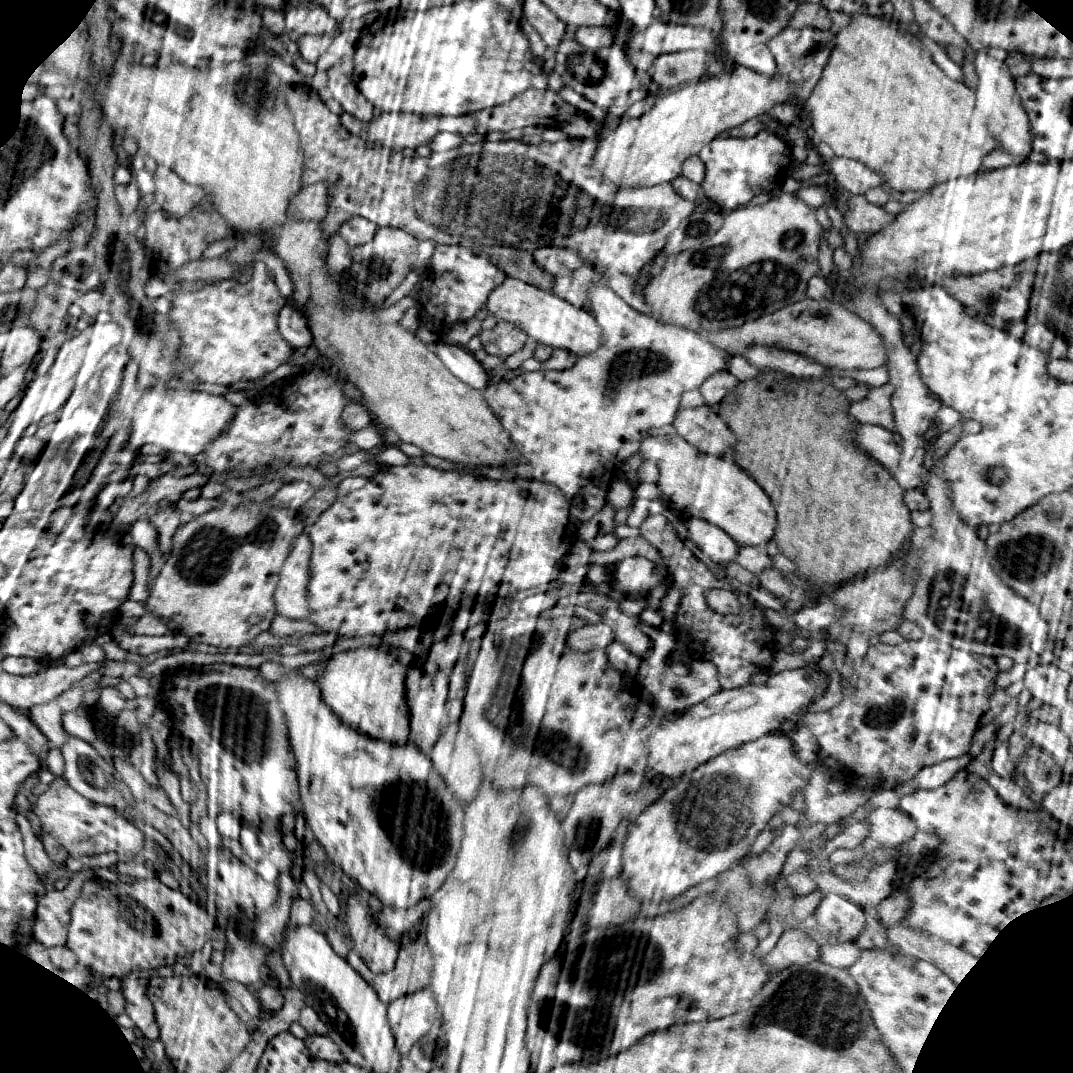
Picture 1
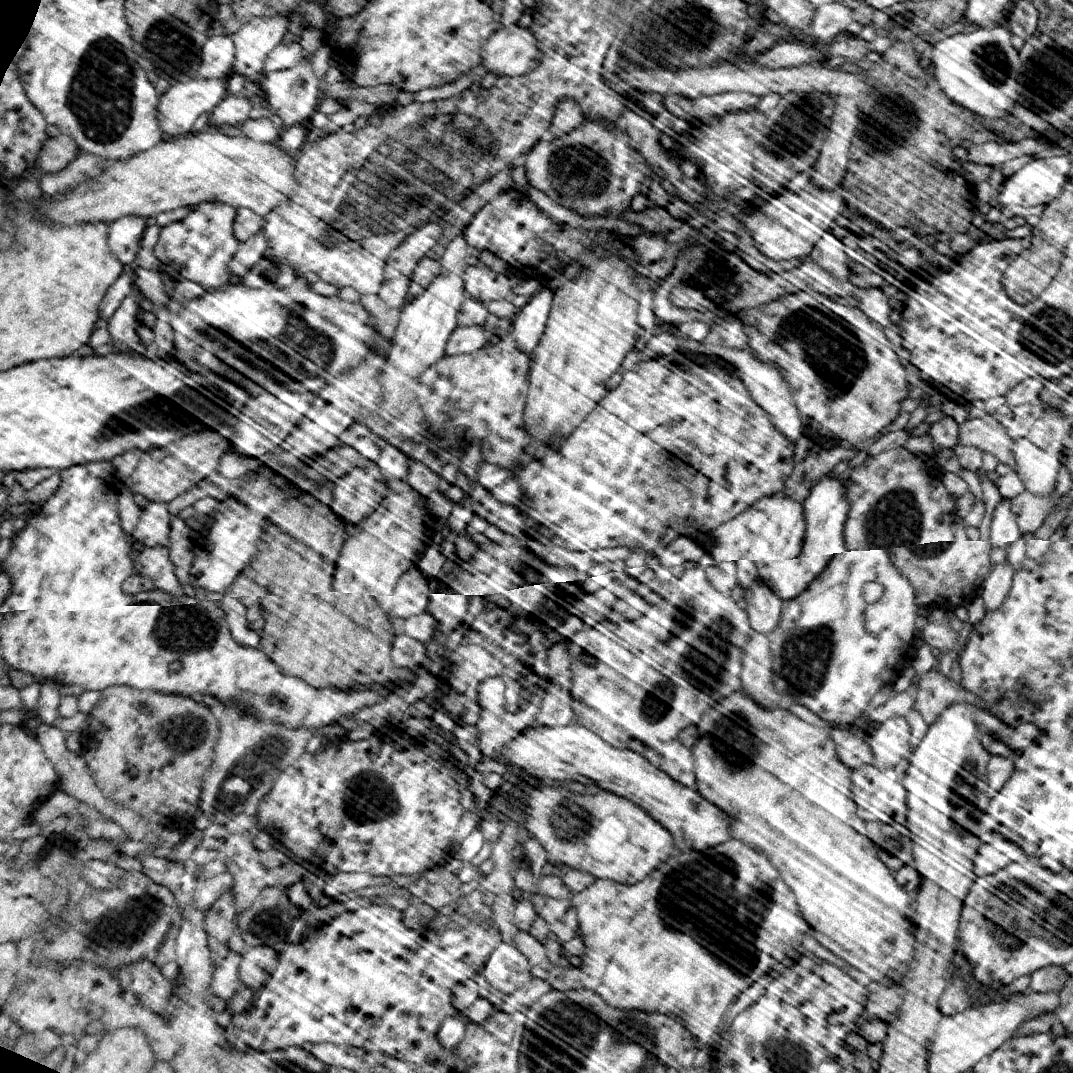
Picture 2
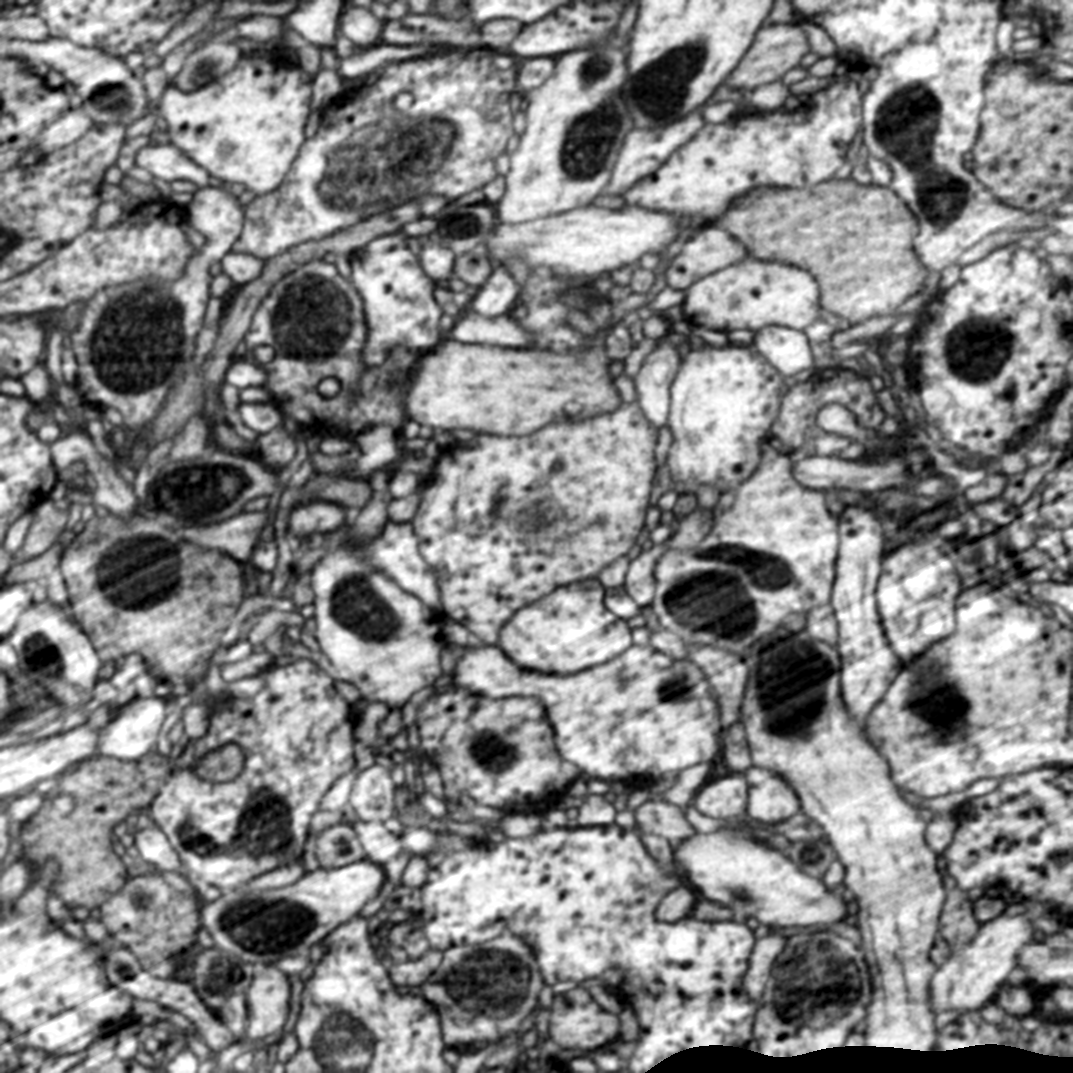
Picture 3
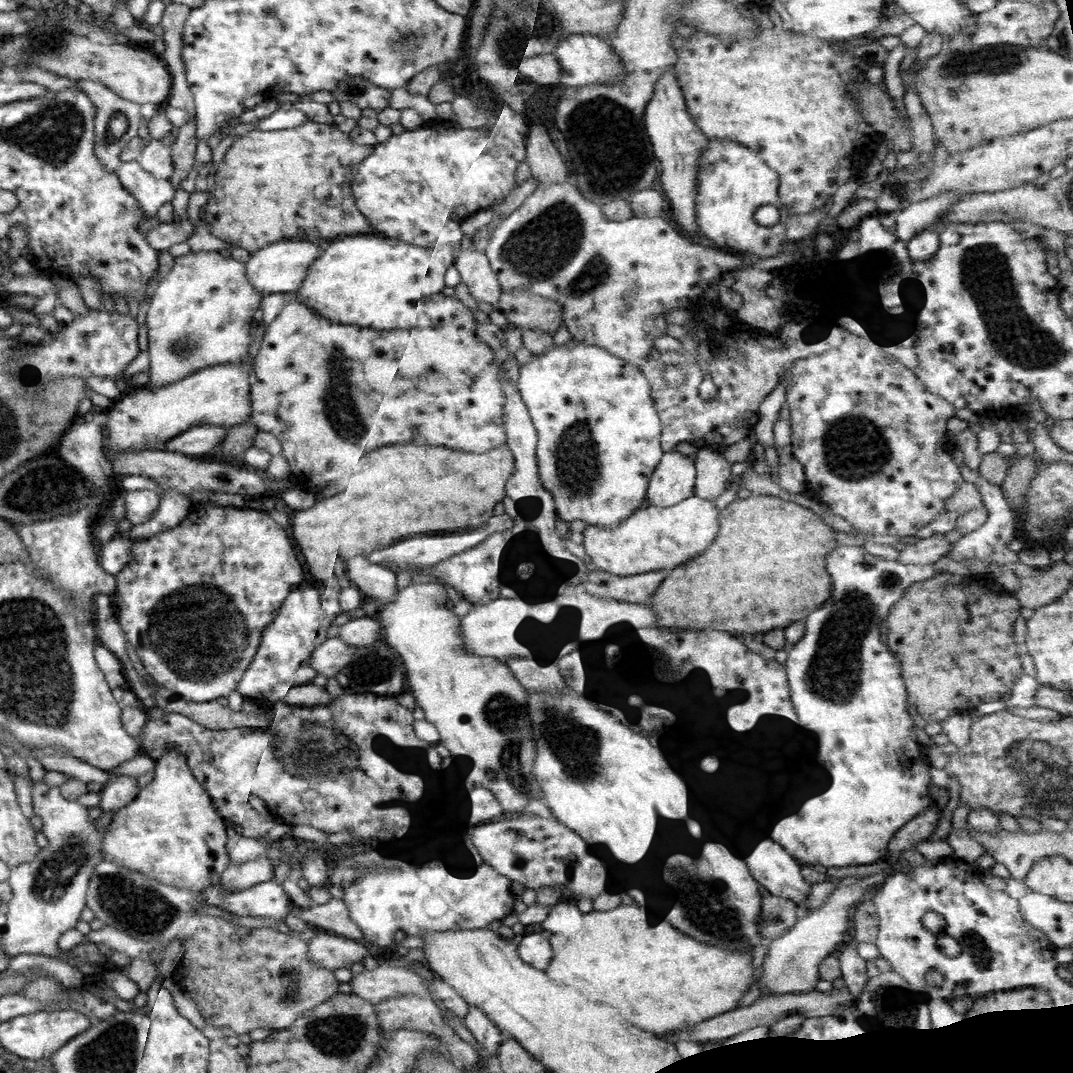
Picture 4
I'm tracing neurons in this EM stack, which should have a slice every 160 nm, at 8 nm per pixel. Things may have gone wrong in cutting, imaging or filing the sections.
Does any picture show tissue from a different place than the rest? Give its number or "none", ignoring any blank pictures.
none

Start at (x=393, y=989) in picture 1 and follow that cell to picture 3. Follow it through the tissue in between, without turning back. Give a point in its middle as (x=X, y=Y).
(x=734, y=750)

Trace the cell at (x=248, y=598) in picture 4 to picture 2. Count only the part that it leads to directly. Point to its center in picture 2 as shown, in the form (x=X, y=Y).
(x=595, y=170)

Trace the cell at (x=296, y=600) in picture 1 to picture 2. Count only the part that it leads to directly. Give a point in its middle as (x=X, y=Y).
(x=763, y=380)

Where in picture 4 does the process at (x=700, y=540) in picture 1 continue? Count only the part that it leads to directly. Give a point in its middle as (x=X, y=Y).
(x=670, y=481)

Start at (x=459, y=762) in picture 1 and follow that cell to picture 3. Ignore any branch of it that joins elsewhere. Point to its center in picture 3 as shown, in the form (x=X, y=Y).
(x=726, y=673)

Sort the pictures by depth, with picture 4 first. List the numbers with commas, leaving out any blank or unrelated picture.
4, 3, 2, 1

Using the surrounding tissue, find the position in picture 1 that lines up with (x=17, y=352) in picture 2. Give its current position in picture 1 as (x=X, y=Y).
(x=946, y=166)

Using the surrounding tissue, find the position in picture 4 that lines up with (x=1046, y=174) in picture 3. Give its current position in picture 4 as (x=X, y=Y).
(x=956, y=607)

